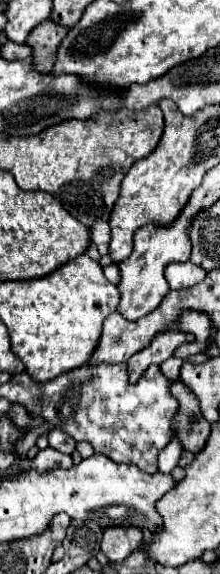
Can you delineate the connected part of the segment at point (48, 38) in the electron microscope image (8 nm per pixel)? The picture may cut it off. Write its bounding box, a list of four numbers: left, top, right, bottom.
[26,19,68,73]

